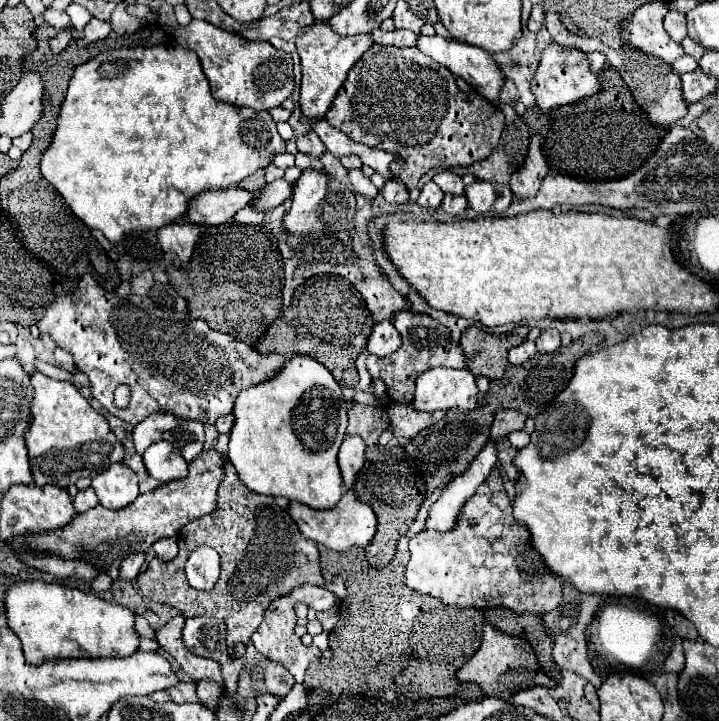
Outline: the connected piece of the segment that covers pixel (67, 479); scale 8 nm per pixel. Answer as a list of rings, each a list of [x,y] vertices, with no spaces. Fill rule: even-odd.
[[[42,373],[32,375],[32,385],[36,389],[36,399],[32,401],[32,421],[26,429],[26,445],[30,453],[30,467],[32,477],[36,485],[58,485],[68,487],[70,483],[76,483],[80,477],[96,477],[112,463],[120,463],[124,457],[124,447],[116,439],[116,435],[110,431],[108,421],[104,415],[92,409],[88,399],[80,395],[80,391],[70,381],[54,381]]]

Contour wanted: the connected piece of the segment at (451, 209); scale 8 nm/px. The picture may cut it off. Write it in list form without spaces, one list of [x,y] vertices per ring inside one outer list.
[[[444,195],[442,199],[442,209],[450,215],[462,215],[464,209],[468,207],[464,195]]]

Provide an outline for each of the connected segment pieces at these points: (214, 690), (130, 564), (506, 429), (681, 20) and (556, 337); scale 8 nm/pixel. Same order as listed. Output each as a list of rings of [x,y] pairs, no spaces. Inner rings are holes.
[[[202,679],[196,689],[198,689],[200,701],[204,701],[204,703],[220,699],[224,695],[224,687],[220,683],[216,683],[216,681],[210,681],[210,679]]]
[[[134,553],[132,557],[126,557],[120,565],[120,579],[124,581],[134,581],[140,573],[140,567],[144,563],[144,555],[142,553]]]
[[[500,411],[492,423],[490,437],[498,439],[498,437],[506,437],[512,431],[524,429],[524,421],[526,421],[526,415],[518,411]]]
[[[669,10],[666,14],[663,25],[668,35],[676,41],[682,43],[682,39],[687,36],[687,19],[684,13]]]
[[[544,329],[542,335],[536,339],[536,349],[540,353],[552,353],[560,347],[560,333],[556,329]]]

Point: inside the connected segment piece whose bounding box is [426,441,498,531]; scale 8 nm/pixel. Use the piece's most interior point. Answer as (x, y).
(443, 513)

